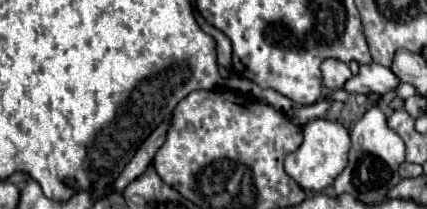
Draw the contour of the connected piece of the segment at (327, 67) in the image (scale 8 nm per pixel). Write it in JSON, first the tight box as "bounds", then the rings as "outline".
{"bounds":[321,61,353,91],"outline":[[[323,61],[321,73],[323,73],[323,85],[331,91],[343,89],[343,85],[353,77],[349,65],[341,61]]]}

